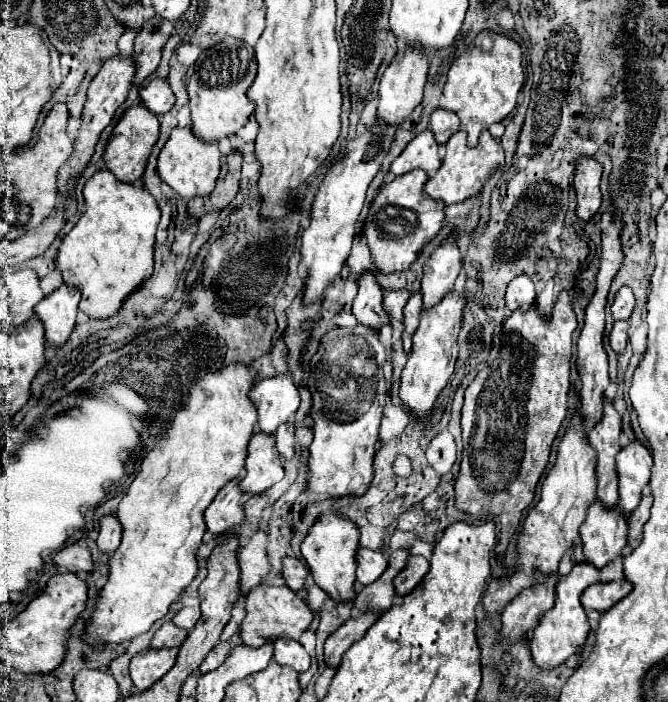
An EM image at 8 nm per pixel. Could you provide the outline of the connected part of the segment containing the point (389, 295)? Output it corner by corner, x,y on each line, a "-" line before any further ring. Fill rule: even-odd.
406,289
386,291
384,293
384,311
394,319
402,319
402,309
404,309
408,297
410,297
410,291
406,291

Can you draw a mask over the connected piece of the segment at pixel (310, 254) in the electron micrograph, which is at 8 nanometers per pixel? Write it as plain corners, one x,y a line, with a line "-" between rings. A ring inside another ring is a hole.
378,119
376,125
368,127
362,135
354,137
352,141
346,143
346,153
334,161
334,165
328,169
324,175
322,183
318,185
318,193
314,195
312,203
312,221
308,229
302,233
302,261
308,265
308,279
306,279
306,293
304,293
304,303
312,305
320,299
320,295
326,291
326,287
338,277
342,271
350,249
352,241
356,235
356,221
364,205
366,189
380,171
382,159
390,151
390,145
394,141
394,127
390,127
386,121

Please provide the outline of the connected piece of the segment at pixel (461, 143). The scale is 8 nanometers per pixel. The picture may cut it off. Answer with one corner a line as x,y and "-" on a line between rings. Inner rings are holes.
458,131
446,145
444,145
444,157
442,157
442,167
438,169
438,173
426,181
424,191
436,199
436,201
444,201
444,205
452,205
452,203
462,203
474,195
480,193
482,185
486,183
486,179
498,171
504,165
504,151
500,147
500,143
488,133
482,131
478,145
474,149
466,147
466,133

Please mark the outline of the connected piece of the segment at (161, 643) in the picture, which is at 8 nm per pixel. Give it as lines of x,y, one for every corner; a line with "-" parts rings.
164,623
152,637
150,649
162,649
162,647
180,647
182,639
186,639
188,631
182,631
180,627
174,627
174,623

